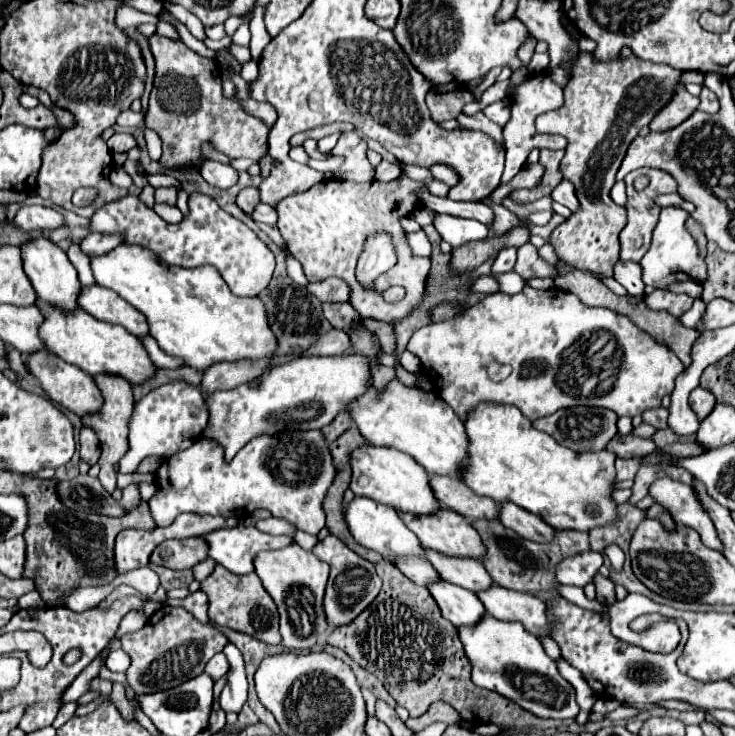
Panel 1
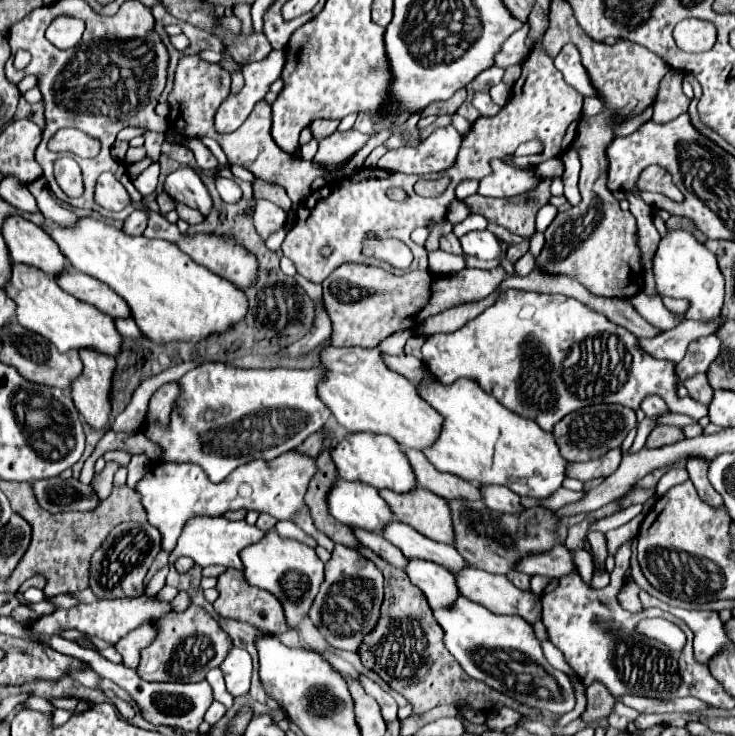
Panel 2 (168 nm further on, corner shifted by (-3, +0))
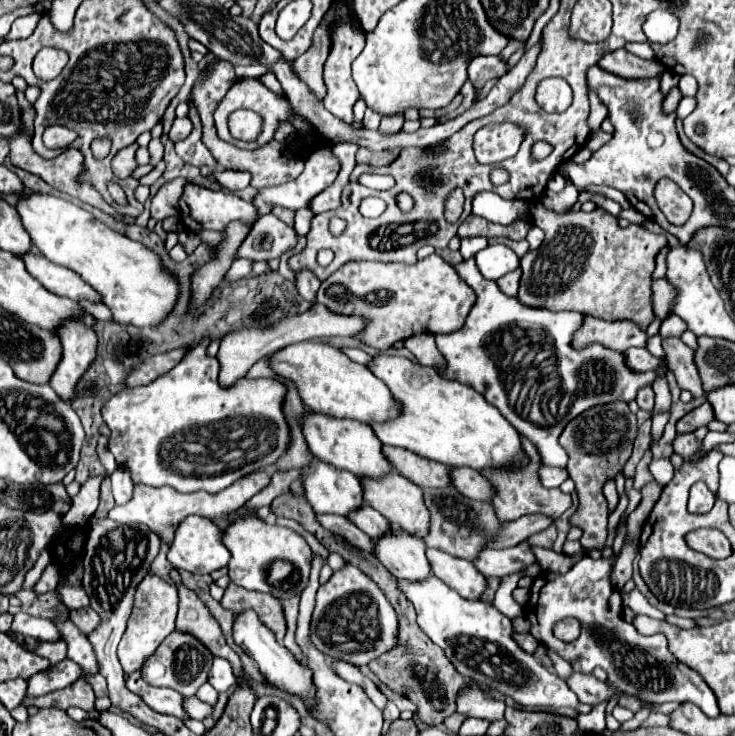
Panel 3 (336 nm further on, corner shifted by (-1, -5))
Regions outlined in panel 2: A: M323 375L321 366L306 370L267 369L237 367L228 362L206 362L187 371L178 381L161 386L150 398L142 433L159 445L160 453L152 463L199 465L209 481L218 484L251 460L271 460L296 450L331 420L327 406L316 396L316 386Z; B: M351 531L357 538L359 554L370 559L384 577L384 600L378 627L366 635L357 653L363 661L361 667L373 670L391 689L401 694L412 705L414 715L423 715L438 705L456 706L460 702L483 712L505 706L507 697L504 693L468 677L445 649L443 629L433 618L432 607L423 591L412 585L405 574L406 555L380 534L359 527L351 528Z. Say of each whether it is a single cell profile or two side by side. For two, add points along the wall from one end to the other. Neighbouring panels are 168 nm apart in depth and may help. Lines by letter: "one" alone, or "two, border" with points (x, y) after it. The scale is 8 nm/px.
A: two, border (176, 382), (179, 392), (167, 421), (161, 423), (154, 417), (147, 419)
B: two, border (359, 545), (367, 546), (391, 565), (403, 569)

